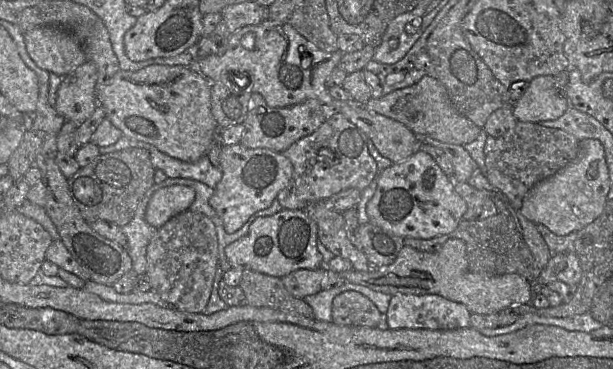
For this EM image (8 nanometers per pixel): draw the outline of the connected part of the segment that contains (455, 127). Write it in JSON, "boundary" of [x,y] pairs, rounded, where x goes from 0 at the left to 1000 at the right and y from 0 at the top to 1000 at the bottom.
{"boundary":[[[692,206],[675,230],[641,247],[618,268],[605,266],[594,287],[605,304],[657,336],[677,366],[695,366],[719,388],[757,396],[773,382],[785,352],[739,290],[726,236],[711,211],[700,206]]]}

